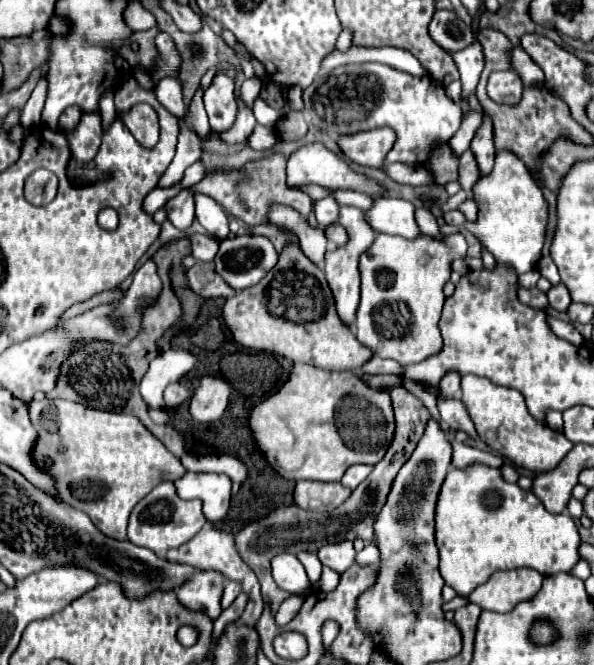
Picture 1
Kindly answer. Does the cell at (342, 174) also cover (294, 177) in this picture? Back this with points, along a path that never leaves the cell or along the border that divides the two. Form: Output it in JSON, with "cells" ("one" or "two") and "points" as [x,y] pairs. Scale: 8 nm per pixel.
{"cells":"one","points":[[297,169]]}

